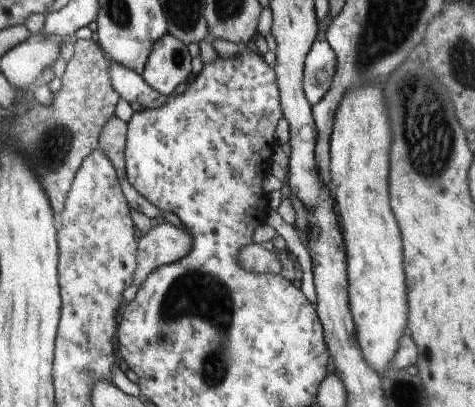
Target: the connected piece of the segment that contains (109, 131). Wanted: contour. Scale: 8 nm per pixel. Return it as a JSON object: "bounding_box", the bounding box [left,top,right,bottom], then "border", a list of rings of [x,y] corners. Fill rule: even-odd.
{"bounding_box":[98,114,127,188],"border":[[[113,114],[99,132],[98,148],[101,148],[105,152],[105,156],[111,160],[111,164],[113,164],[113,168],[117,172],[117,180],[121,182],[121,188],[125,186],[123,176],[127,176],[125,174],[124,157],[126,142],[127,123]]]}

